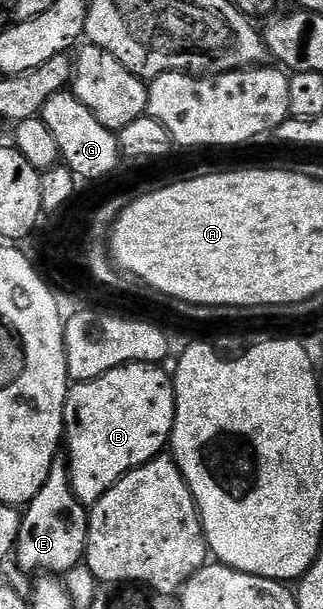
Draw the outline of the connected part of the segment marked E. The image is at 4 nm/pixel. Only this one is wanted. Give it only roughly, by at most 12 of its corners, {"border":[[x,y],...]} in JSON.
{"border":[[65,458],[25,504],[21,571],[62,577],[83,562],[90,520]]}

